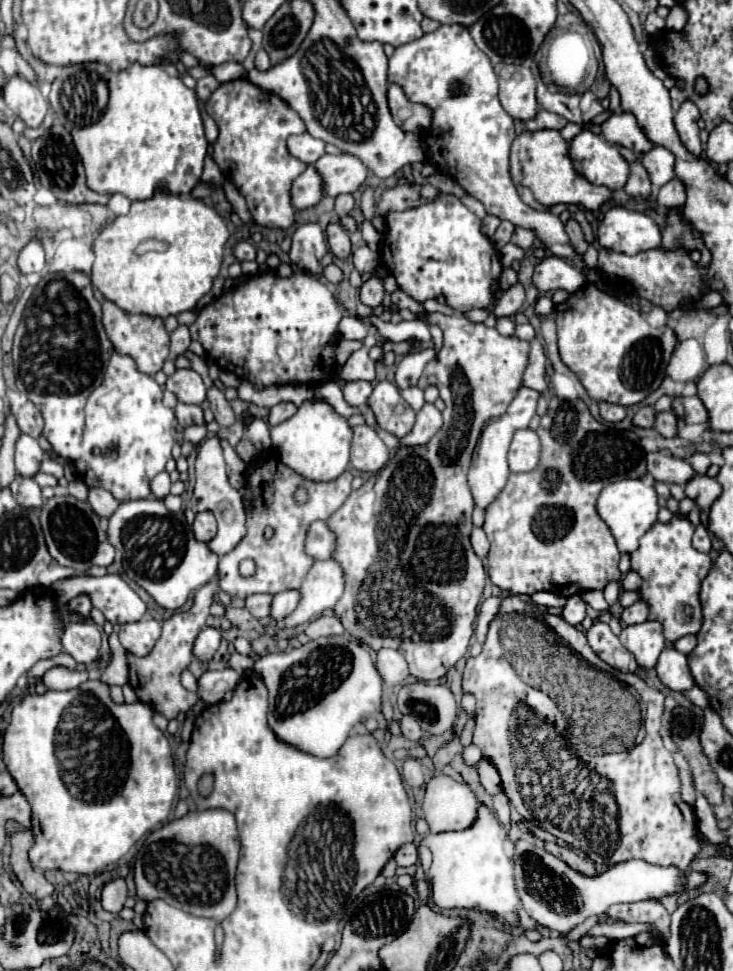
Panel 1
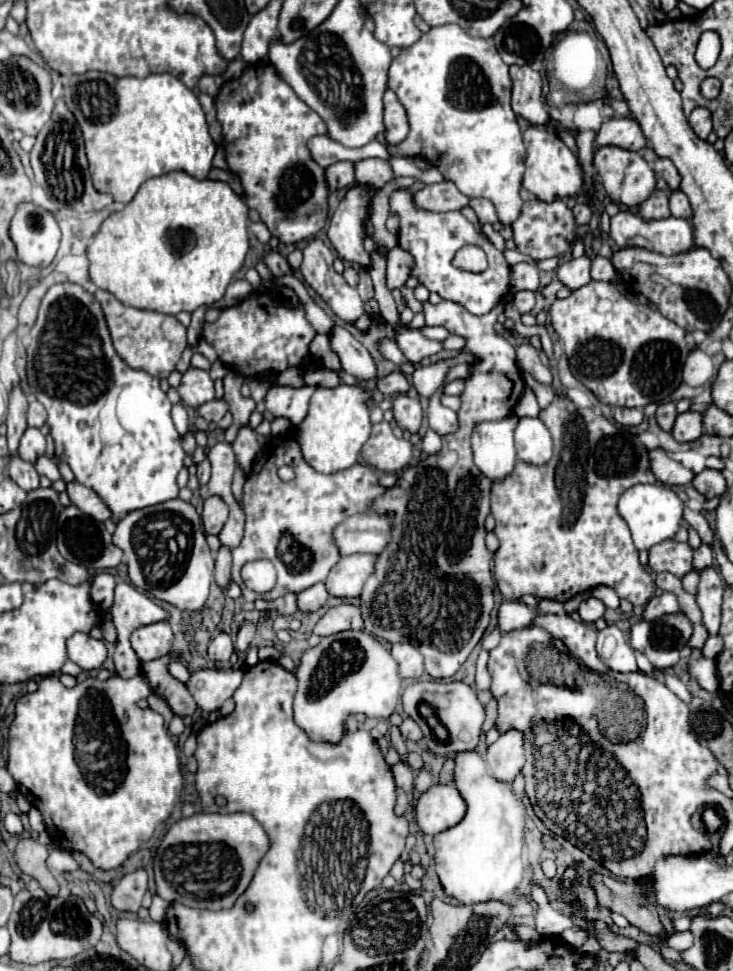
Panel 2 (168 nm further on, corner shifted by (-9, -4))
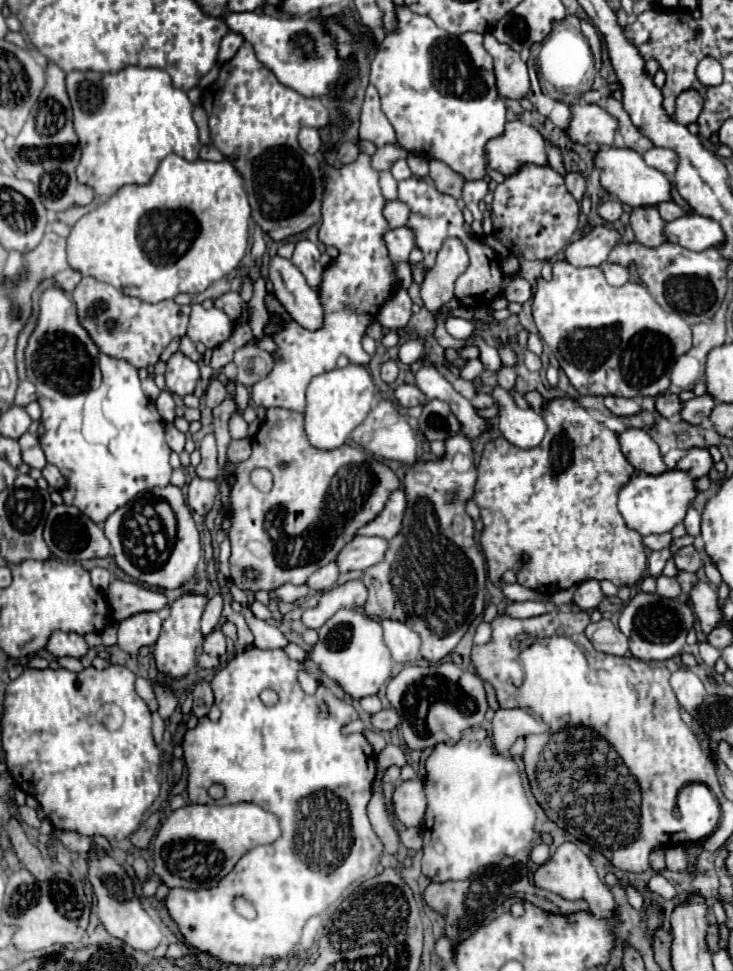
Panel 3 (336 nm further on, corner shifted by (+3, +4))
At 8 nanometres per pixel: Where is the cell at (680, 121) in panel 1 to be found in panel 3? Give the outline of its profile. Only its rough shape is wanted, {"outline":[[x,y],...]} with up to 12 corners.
{"outline":[[686,89],[676,99],[674,119],[690,125],[702,111],[702,97]]}

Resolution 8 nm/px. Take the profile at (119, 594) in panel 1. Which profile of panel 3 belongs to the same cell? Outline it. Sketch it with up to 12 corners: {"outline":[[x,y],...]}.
{"outline":[[122,579],[106,599],[116,621],[160,611],[164,593]]}

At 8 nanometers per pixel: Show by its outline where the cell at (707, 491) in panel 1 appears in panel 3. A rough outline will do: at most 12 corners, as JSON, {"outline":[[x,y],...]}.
{"outline":[[688,449],[678,469],[696,479],[714,465],[708,449]]}

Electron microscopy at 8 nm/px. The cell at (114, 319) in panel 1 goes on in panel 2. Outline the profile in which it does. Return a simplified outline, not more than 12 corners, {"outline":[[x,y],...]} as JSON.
{"outline":[[96,291],[114,349],[134,369],[168,377],[188,345],[172,315]]}

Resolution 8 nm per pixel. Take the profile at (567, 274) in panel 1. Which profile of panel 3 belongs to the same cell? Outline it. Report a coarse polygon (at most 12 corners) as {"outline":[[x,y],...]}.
{"outline":[[598,225],[566,247],[576,267],[602,265],[620,243],[618,229]]}

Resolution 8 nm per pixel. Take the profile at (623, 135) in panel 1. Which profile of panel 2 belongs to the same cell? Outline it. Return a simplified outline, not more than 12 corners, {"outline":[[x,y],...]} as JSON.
{"outline":[[634,119],[602,123],[596,147],[642,151],[648,143]]}

